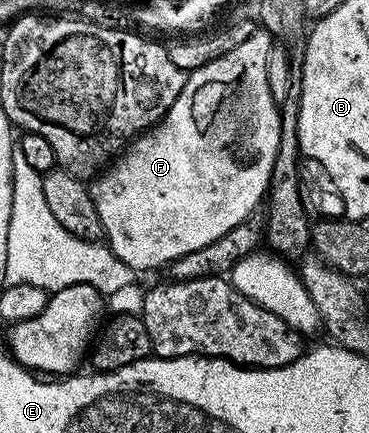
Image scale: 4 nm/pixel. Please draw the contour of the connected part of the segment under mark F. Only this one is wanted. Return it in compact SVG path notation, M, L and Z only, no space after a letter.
M258 28L251 37L243 40L243 44L239 44L239 48L231 48L231 52L219 56L219 60L211 60L211 64L192 71L186 77L183 92L179 92L175 104L171 104L164 119L156 126L150 126L145 133L138 134L100 174L92 179L91 193L95 212L99 212L104 241L113 254L119 256L119 260L123 260L123 264L130 266L134 272L153 270L156 266L168 267L169 263L176 258L185 257L189 252L195 252L196 249L219 240L225 233L229 233L233 226L243 222L250 211L256 211L259 206L257 201L260 198L262 201L266 197L271 168L275 164L275 152L279 148L279 128L281 127L279 103L271 100L271 92L267 84L267 52L270 45L271 39L268 32Z

